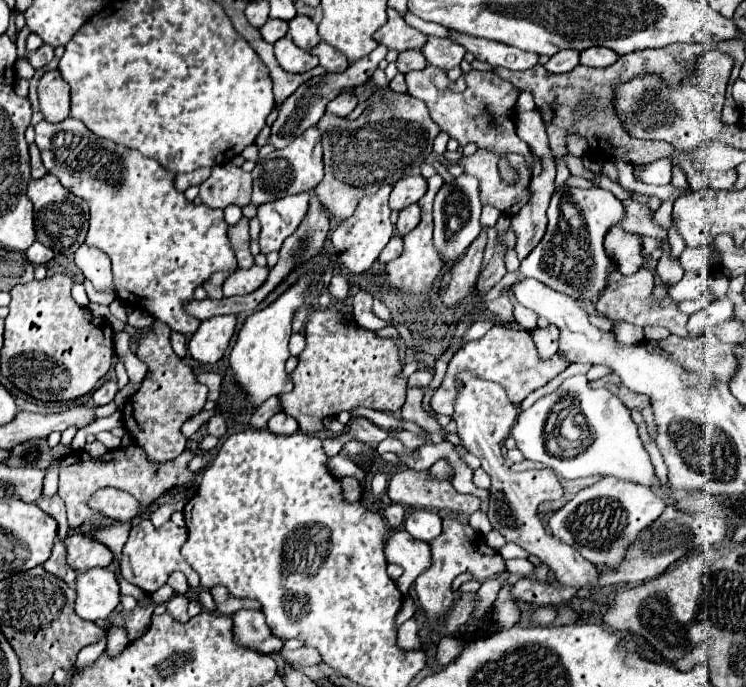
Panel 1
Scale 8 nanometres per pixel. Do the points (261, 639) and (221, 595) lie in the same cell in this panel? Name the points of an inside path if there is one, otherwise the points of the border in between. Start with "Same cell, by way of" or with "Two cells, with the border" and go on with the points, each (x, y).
Two cells, with the border (232, 616), (233, 614), (240, 612), (241, 610), (261, 609)

